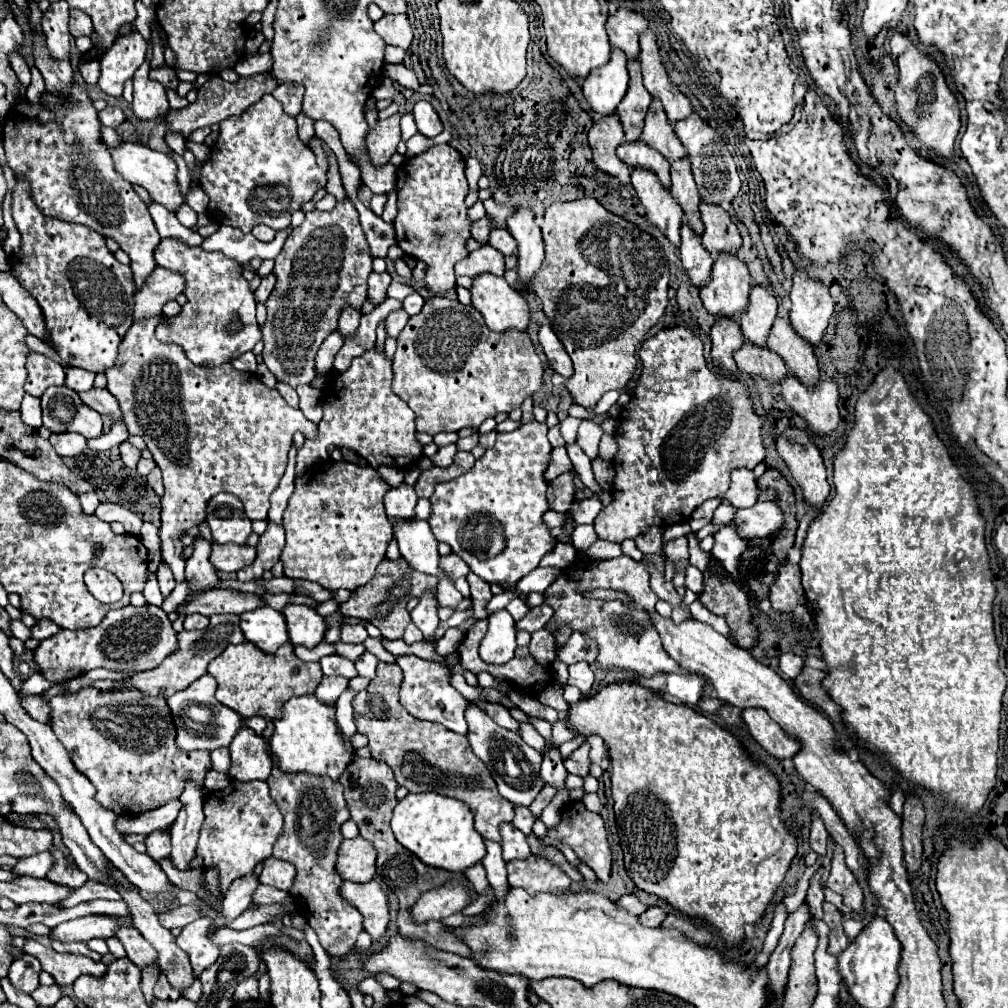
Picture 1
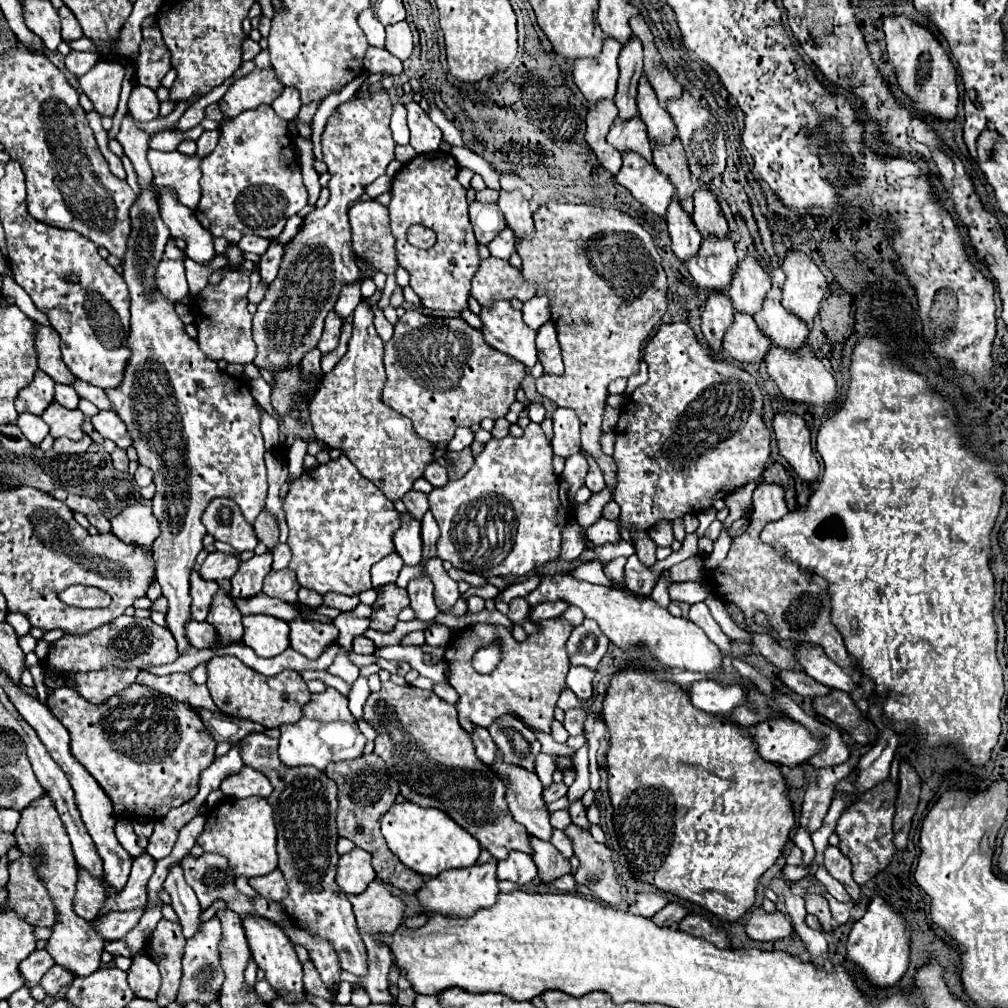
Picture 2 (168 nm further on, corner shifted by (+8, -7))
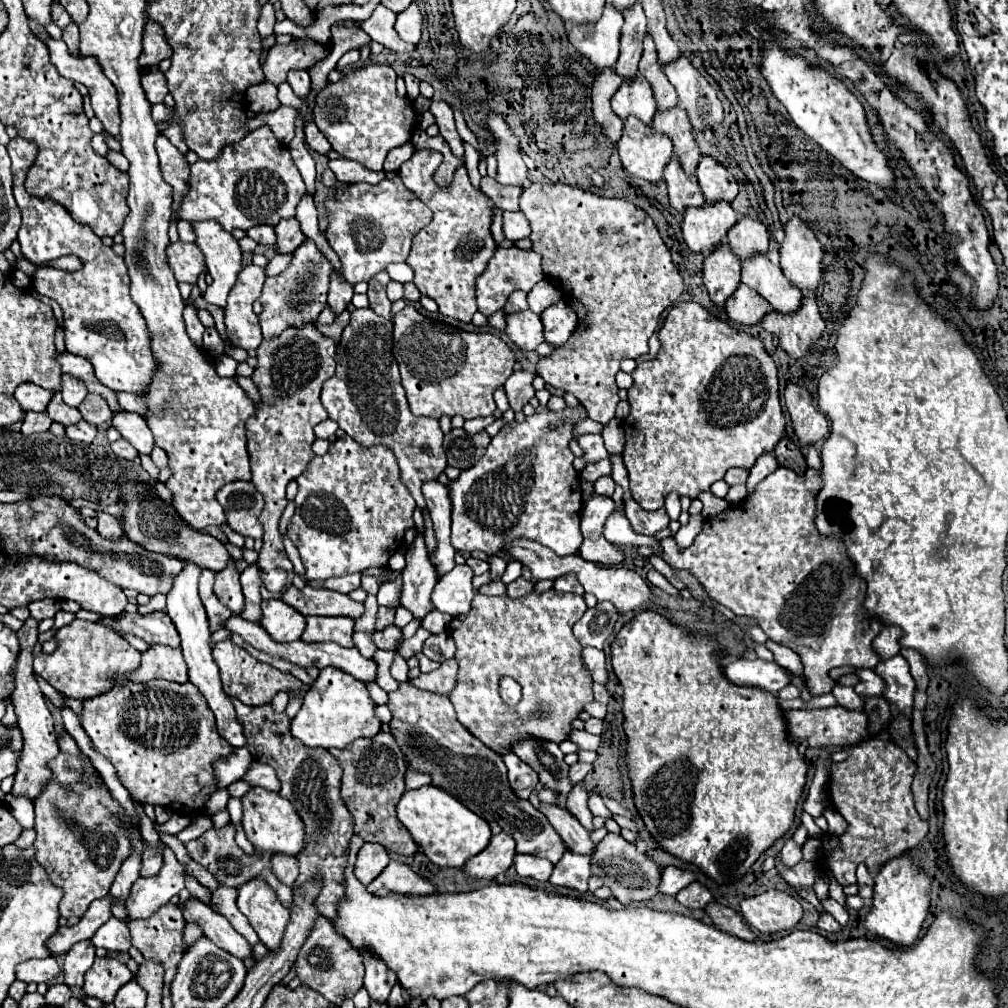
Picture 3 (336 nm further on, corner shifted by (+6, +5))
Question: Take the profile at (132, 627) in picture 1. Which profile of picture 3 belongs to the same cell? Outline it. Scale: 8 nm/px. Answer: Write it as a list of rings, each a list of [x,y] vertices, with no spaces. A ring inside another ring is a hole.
[[[124,611],[116,617],[102,617],[98,623],[104,623],[118,635],[140,637],[148,645],[178,647],[178,631],[174,631],[174,623],[164,611],[154,611],[146,615]]]

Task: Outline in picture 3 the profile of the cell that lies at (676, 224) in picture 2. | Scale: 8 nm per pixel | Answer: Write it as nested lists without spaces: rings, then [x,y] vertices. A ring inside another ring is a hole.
[[[676,157],[670,159],[666,165],[664,181],[668,183],[668,197],[670,205],[682,215],[688,207],[702,207],[706,201],[702,199],[702,191],[698,191],[698,181],[690,179]]]

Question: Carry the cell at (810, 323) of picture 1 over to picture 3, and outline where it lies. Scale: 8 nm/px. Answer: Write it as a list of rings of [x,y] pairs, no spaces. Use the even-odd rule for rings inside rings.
[[[798,217],[786,223],[780,243],[780,267],[800,291],[816,291],[822,281],[822,247],[814,231]]]

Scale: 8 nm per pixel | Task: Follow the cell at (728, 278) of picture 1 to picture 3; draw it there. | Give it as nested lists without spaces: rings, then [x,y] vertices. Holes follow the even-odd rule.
[[[704,203],[702,207],[690,207],[682,221],[684,241],[692,253],[710,253],[726,241],[730,227],[738,221],[738,215],[728,203]]]

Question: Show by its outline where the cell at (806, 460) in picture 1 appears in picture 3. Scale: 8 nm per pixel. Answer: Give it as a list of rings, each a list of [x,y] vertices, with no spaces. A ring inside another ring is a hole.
[[[788,385],[784,391],[784,401],[786,401],[786,411],[792,419],[794,433],[802,447],[826,439],[828,435],[826,417],[818,411],[818,407],[812,401],[812,395],[804,387]]]

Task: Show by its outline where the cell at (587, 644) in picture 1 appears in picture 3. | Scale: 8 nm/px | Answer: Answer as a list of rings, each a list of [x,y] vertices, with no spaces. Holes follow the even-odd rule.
[[[598,603],[596,607],[588,609],[578,623],[574,623],[574,637],[578,637],[582,647],[602,649],[606,639],[614,633],[616,619],[618,613],[614,607],[610,607],[610,603]]]

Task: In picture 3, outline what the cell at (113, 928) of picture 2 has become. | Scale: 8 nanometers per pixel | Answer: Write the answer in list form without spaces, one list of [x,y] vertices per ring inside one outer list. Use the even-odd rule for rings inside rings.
[[[168,845],[162,849],[164,865],[158,875],[154,877],[140,877],[124,903],[124,909],[130,919],[146,919],[150,917],[158,907],[170,901],[170,897],[178,895],[180,889],[184,889],[184,871],[182,865],[174,859],[174,853]]]

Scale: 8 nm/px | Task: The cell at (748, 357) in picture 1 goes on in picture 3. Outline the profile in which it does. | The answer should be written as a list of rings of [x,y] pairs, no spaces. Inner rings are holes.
[[[740,285],[724,307],[728,319],[744,327],[758,325],[764,319],[764,315],[770,311],[770,305],[764,299],[758,299],[758,295],[754,295],[754,291],[750,291],[750,287],[746,285]]]

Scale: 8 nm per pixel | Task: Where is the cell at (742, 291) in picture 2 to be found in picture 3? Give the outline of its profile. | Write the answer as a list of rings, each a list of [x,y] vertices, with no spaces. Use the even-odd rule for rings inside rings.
[[[740,217],[726,239],[732,253],[740,261],[752,259],[756,255],[766,255],[768,251],[768,231],[756,217]]]

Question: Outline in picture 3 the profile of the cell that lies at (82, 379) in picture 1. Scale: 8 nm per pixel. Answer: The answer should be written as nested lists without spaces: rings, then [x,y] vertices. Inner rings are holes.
[[[62,375],[62,389],[60,389],[60,393],[64,397],[64,403],[68,403],[72,407],[78,407],[84,401],[84,397],[88,395],[86,387],[78,379],[74,379],[72,375]]]

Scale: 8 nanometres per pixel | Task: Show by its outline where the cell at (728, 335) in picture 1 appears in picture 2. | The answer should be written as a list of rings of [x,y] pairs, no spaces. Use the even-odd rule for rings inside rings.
[[[708,295],[706,309],[702,313],[702,333],[712,351],[722,349],[722,339],[726,329],[732,325],[734,307],[728,295]]]

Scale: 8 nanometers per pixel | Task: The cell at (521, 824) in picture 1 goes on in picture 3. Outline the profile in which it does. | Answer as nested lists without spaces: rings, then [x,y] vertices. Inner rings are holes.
[[[566,849],[562,859],[554,865],[554,869],[550,873],[550,883],[562,885],[562,887],[572,887],[572,889],[578,889],[580,893],[586,893],[590,875],[592,875],[590,857],[578,855],[578,853]]]

